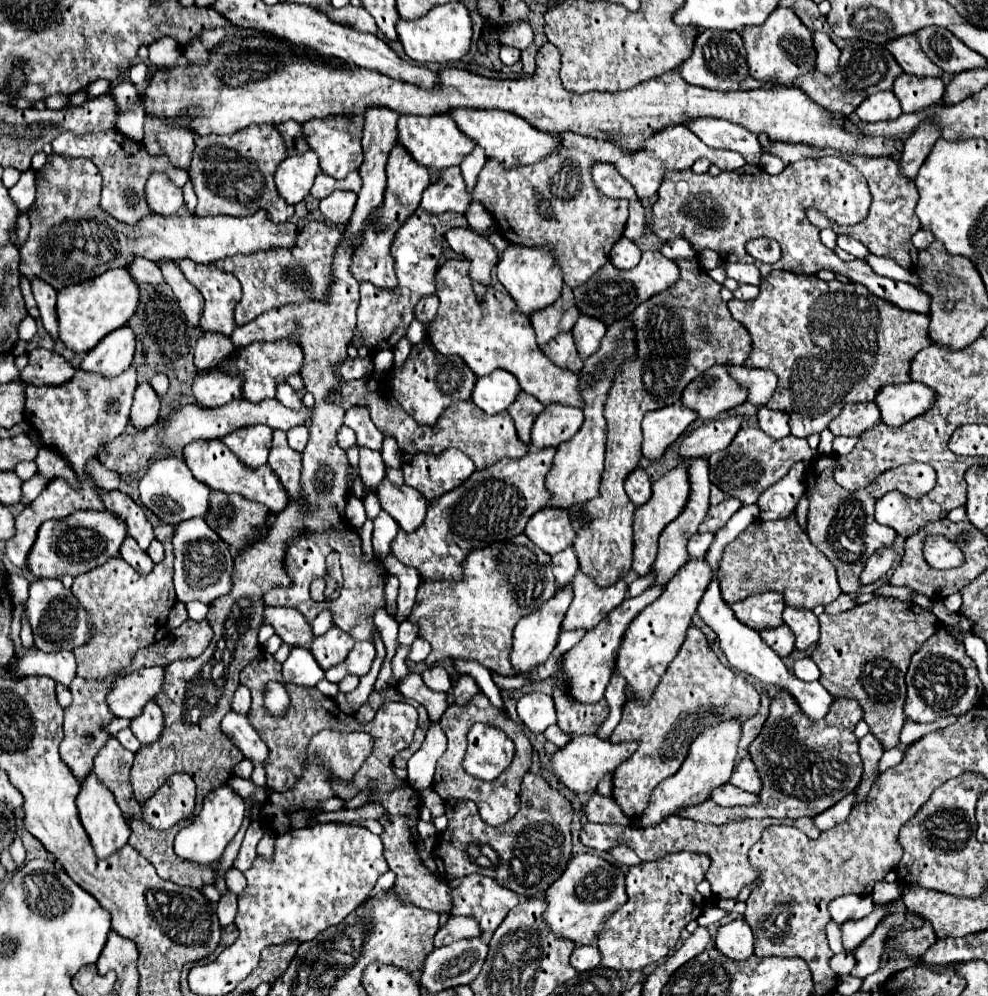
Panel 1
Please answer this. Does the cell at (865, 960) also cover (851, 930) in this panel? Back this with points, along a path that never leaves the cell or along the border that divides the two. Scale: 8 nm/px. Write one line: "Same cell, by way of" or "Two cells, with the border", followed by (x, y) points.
Two cells, with the border (853, 952), (860, 943), (863, 943), (874, 932), (878, 923), (881, 923), (886, 915)

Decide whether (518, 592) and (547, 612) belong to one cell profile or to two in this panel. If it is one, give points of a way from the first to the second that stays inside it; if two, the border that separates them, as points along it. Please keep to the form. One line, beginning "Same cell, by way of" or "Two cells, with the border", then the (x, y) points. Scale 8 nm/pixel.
Two cells, with the border (518, 675), (517, 669), (511, 664), (514, 627), (522, 617), (533, 613), (542, 603), (551, 599), (557, 588)

